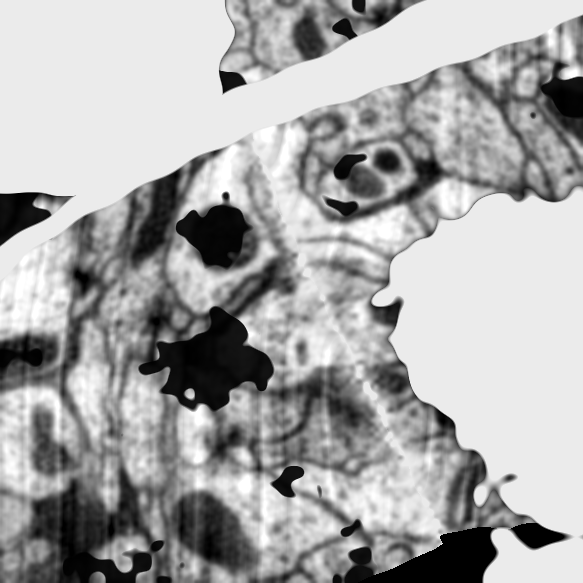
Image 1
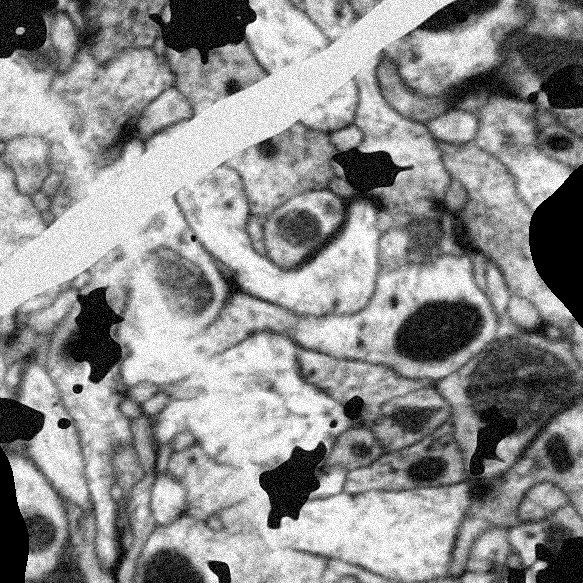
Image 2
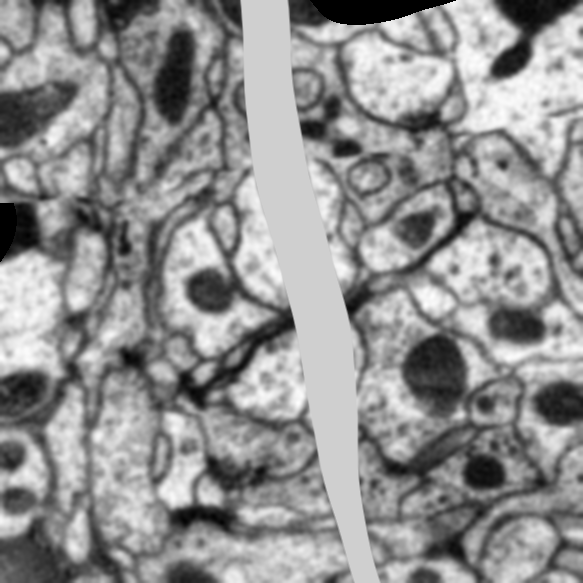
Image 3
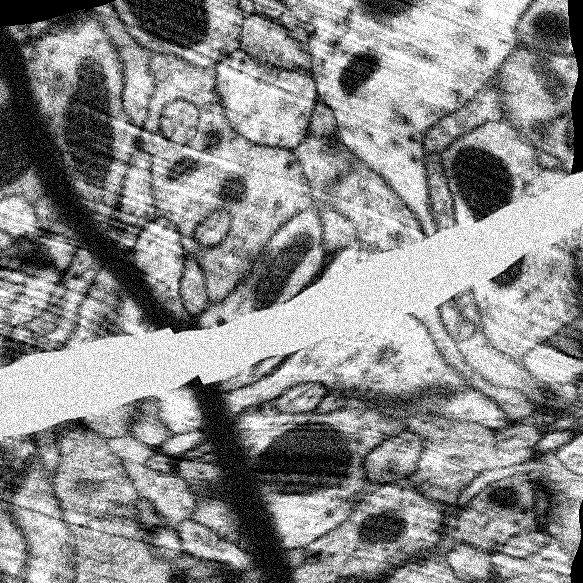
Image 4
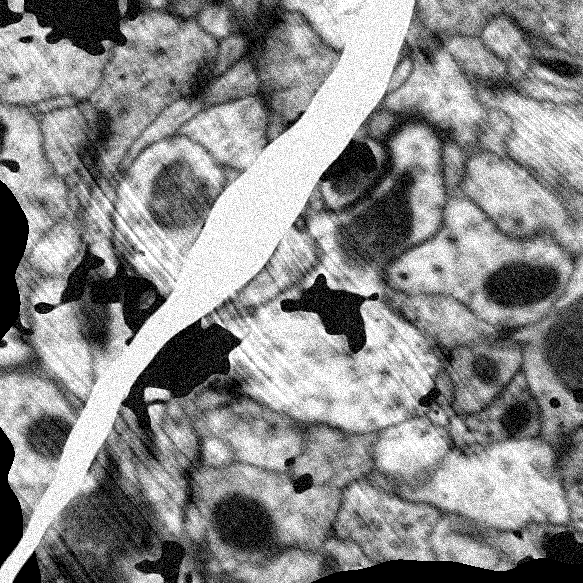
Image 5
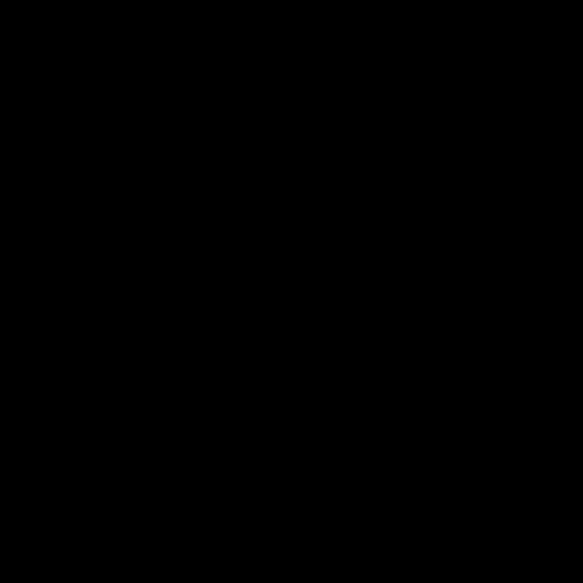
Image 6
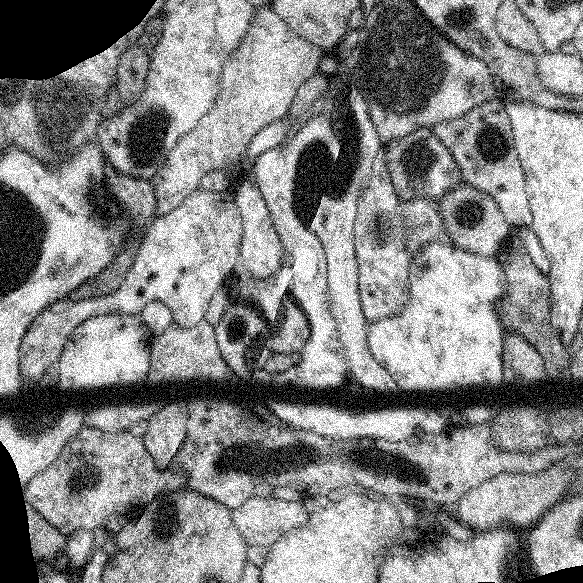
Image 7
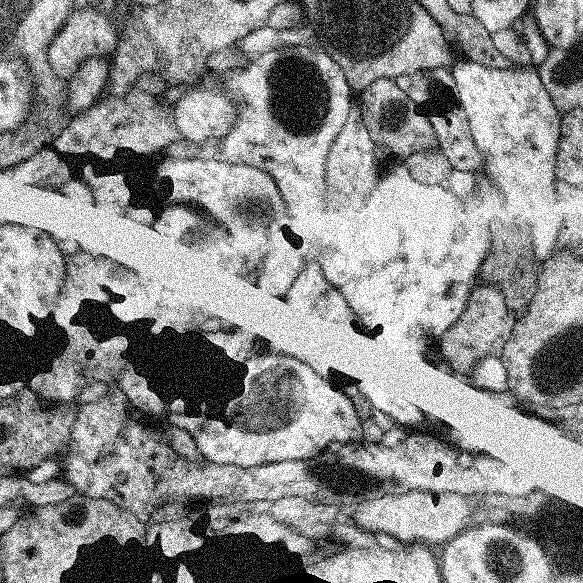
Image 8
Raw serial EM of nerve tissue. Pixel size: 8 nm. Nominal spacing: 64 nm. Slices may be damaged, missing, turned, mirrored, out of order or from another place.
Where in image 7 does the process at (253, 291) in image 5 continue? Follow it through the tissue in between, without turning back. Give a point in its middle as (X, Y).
(308, 195)

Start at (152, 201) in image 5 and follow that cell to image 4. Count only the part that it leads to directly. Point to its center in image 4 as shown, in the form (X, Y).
(370, 349)

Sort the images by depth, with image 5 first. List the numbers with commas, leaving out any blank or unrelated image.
5, 8, 2, 7, 1, 3, 4

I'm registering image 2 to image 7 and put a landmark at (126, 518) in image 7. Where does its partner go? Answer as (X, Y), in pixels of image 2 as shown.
(85, 33)

